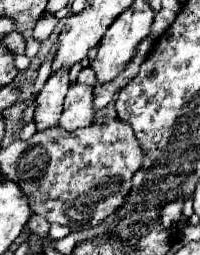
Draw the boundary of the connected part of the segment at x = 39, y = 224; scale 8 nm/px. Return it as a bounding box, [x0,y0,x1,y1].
[29,214,49,238]

